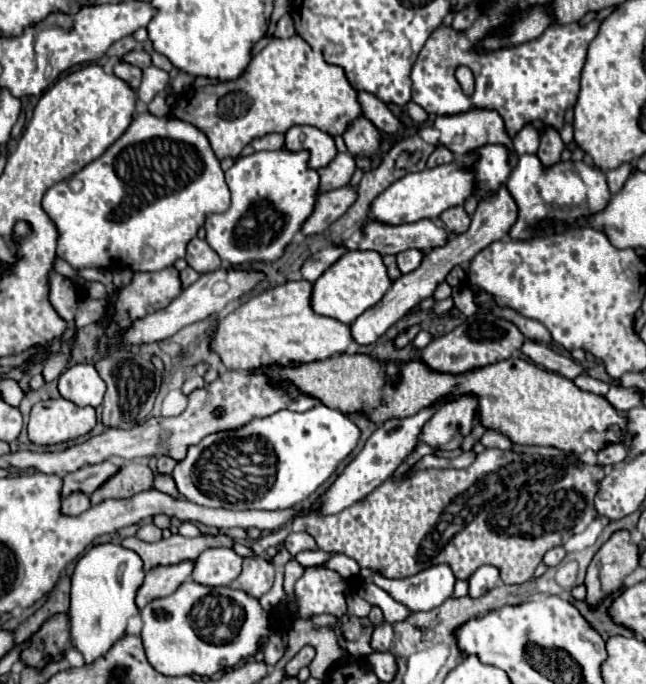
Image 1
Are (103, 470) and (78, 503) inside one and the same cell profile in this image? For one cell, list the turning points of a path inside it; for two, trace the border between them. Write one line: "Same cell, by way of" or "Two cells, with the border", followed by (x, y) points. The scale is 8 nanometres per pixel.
Two cells, with the border (62, 499), (65, 499), (65, 497), (69, 497), (71, 493), (78, 492), (85, 493), (85, 495), (89, 496)

